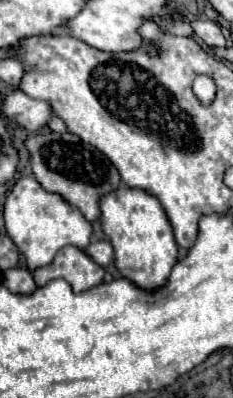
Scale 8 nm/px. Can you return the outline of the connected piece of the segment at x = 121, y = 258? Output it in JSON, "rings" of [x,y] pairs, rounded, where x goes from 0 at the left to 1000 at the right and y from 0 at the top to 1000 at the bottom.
{"rings":[[[519,467],[433,503],[433,563],[494,623],[494,668],[528,698],[639,734],[717,714],[768,628],[760,613],[742,618],[742,573],[665,492]]]}

